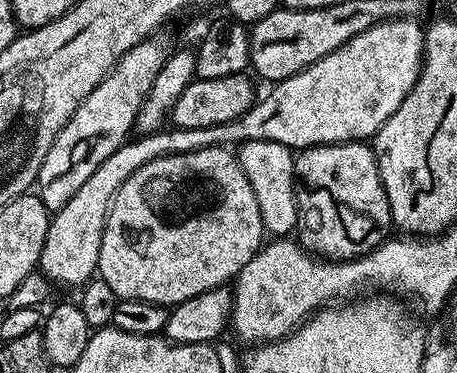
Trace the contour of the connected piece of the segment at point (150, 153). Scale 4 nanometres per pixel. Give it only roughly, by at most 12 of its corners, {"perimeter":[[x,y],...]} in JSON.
{"perimeter":[[390,18],[275,82],[241,118],[131,137],[53,211],[41,273],[95,277],[116,192],[169,154],[366,142],[422,74]]}

